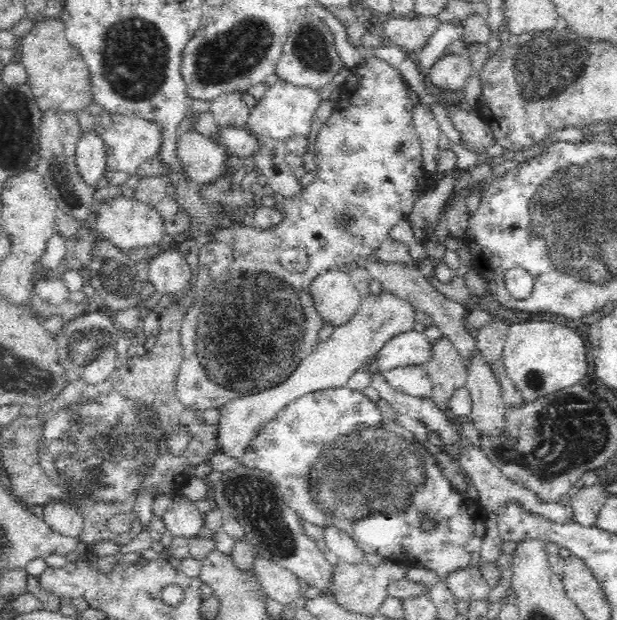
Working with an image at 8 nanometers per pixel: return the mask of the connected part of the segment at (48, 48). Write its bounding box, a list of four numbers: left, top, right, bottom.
[20,16,93,113]

